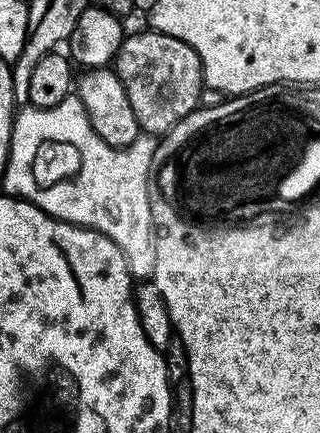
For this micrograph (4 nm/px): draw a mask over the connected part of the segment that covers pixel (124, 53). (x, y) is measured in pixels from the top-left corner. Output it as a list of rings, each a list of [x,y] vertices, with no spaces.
[[[143,30],[143,34],[127,33],[123,37],[116,59],[116,73],[124,84],[124,92],[128,92],[128,104],[132,104],[139,131],[161,136],[184,120],[184,116],[199,109],[204,91],[202,61],[184,40],[161,34],[159,30]]]

